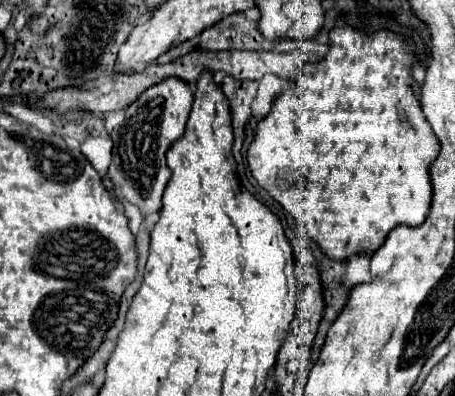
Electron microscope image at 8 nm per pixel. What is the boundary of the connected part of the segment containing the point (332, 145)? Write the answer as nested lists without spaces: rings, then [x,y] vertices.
[[[339,16],[335,28],[329,32],[329,52],[325,54],[325,58],[319,60],[319,62],[303,64],[301,74],[297,78],[297,84],[293,88],[287,88],[281,94],[277,94],[277,98],[271,104],[271,112],[257,122],[255,138],[249,146],[249,150],[247,150],[247,164],[251,168],[251,174],[291,214],[295,224],[299,224],[305,230],[305,234],[309,234],[325,250],[325,254],[331,256],[333,260],[347,260],[355,252],[369,252],[371,254],[383,244],[385,236],[397,224],[417,226],[427,218],[427,212],[429,212],[429,206],[431,206],[431,196],[433,196],[431,172],[429,170],[431,170],[431,164],[435,162],[435,158],[439,154],[439,140],[431,132],[431,126],[427,124],[427,120],[421,112],[419,100],[415,96],[415,90],[413,90],[411,70],[413,70],[415,62],[417,62],[417,54],[413,50],[411,40],[407,40],[401,34],[395,34],[387,28],[381,28],[373,34],[363,32],[363,30],[349,26],[343,20],[343,16]]]

